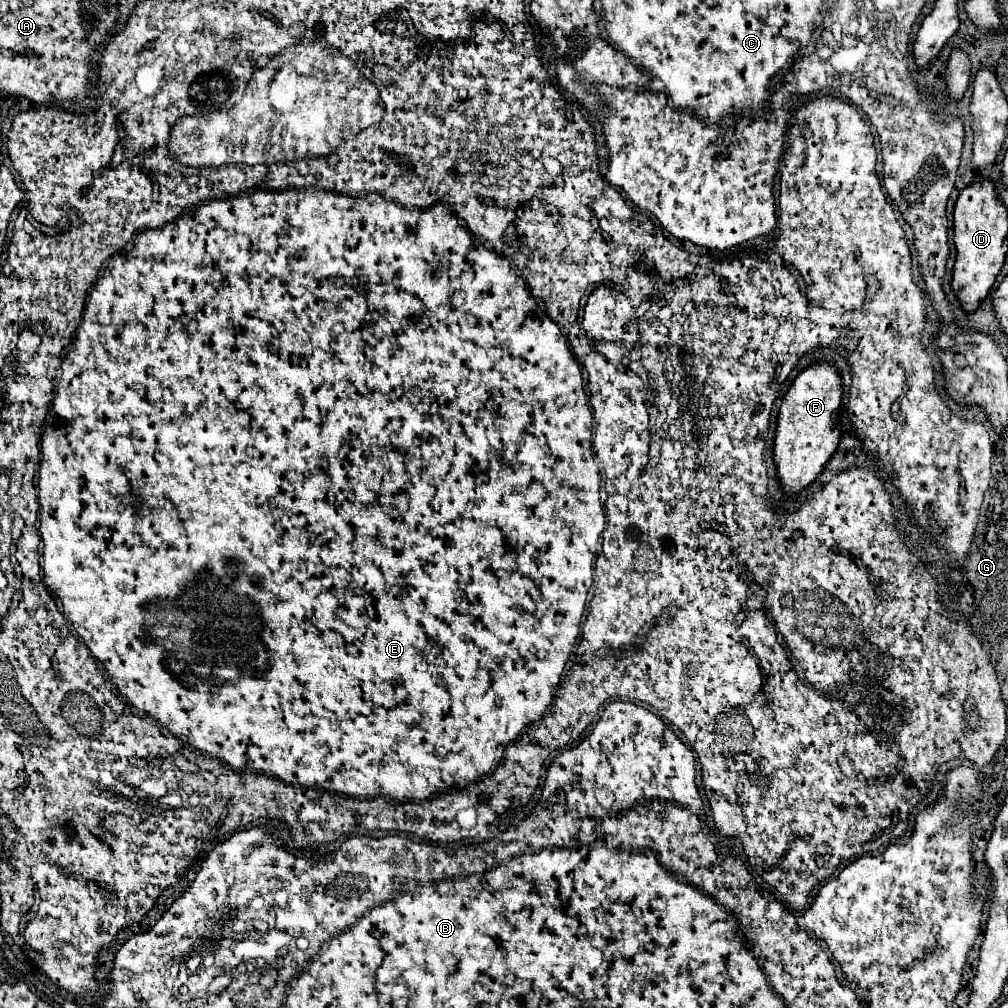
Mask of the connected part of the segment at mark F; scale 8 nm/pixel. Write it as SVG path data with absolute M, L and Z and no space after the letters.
M818 360L804 368L790 390L786 392L780 412L774 440L774 462L778 478L788 494L798 494L822 472L824 464L836 452L842 438L842 376L834 364Z

